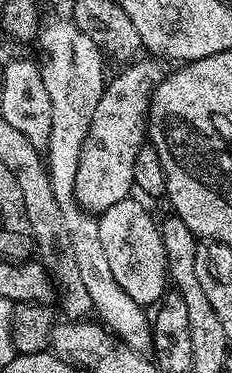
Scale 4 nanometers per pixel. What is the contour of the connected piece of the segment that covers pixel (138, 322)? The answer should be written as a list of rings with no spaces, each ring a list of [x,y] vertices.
[[[69,17],[53,19],[50,23],[48,20],[40,30],[40,43],[41,51],[45,54],[45,63],[40,64],[41,76],[43,85],[47,85],[47,97],[51,97],[51,137],[47,148],[47,170],[51,193],[57,202],[56,214],[65,222],[65,231],[69,234],[69,254],[75,257],[75,265],[79,265],[81,280],[87,293],[91,293],[93,309],[96,316],[101,317],[100,322],[131,349],[148,352],[153,346],[150,316],[142,304],[131,301],[131,297],[127,297],[127,293],[119,289],[119,281],[115,281],[111,265],[103,254],[103,241],[99,241],[98,216],[84,211],[73,195],[75,173],[79,170],[79,155],[83,153],[83,141],[87,137],[87,129],[91,129],[95,105],[99,105],[99,97],[105,91],[106,60],[95,41],[81,32]]]

